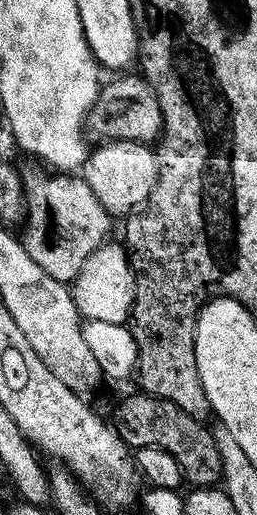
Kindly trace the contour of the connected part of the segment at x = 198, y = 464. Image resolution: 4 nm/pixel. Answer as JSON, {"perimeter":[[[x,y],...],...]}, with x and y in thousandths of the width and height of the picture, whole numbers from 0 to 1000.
{"perimeter":[[[525,759],[447,794],[440,831],[479,862],[514,874],[549,868],[626,868],[626,876],[658,876],[673,891],[712,909],[712,932],[743,946],[837,946],[864,936],[860,876],[844,876],[833,839],[786,817],[751,814],[751,806],[720,806],[689,783],[658,783],[658,775],[599,771],[553,759]]]}

